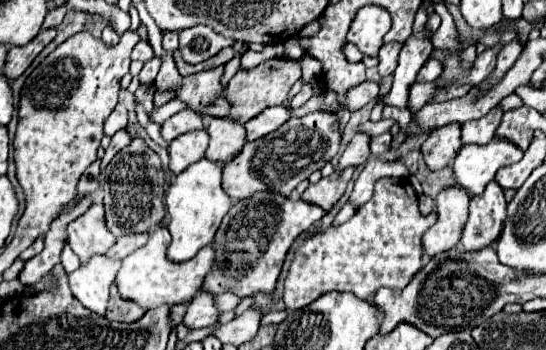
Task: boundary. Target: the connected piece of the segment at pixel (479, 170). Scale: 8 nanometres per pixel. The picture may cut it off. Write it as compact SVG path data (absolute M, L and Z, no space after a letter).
M494 138L486 146L462 146L452 164L454 182L468 190L470 196L480 196L500 168L510 166L520 158L520 148L514 148L508 140Z

